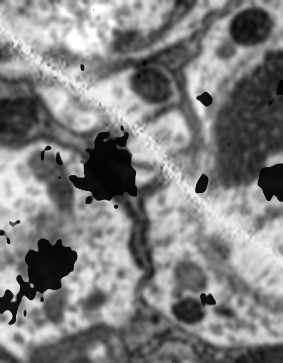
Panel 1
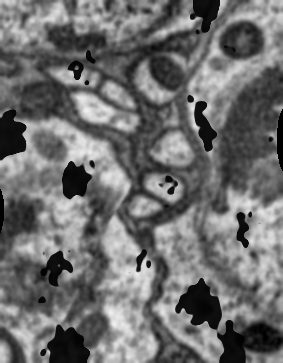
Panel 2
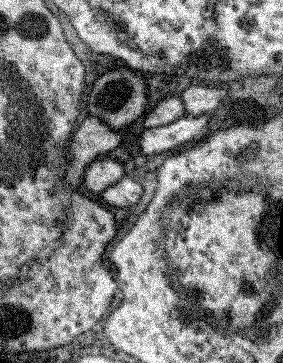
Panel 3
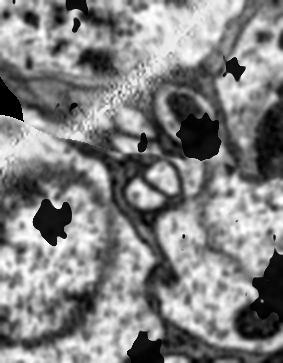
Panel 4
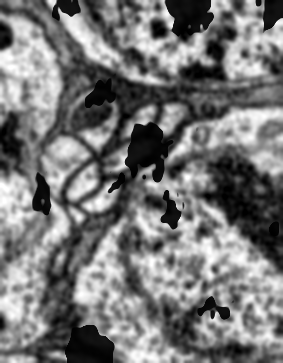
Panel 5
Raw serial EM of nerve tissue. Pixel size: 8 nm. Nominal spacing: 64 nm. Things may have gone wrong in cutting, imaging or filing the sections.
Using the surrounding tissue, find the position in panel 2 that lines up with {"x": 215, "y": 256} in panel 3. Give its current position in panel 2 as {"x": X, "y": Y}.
{"x": 74, "y": 240}

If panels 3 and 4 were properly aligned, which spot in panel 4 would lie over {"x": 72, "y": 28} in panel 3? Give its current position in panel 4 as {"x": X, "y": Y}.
{"x": 220, "y": 37}

